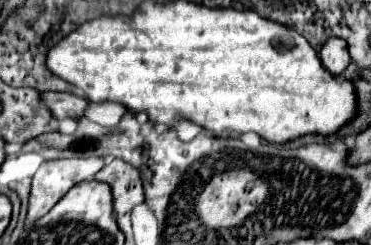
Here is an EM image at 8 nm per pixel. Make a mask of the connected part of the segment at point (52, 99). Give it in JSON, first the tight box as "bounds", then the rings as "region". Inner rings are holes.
{"bounds":[41,92,89,120],"region":[[[49,92],[49,94],[41,94],[49,106],[49,110],[53,110],[53,116],[57,116],[59,120],[63,118],[81,118],[83,110],[89,106],[89,100],[83,96],[75,96],[69,92]]]}

